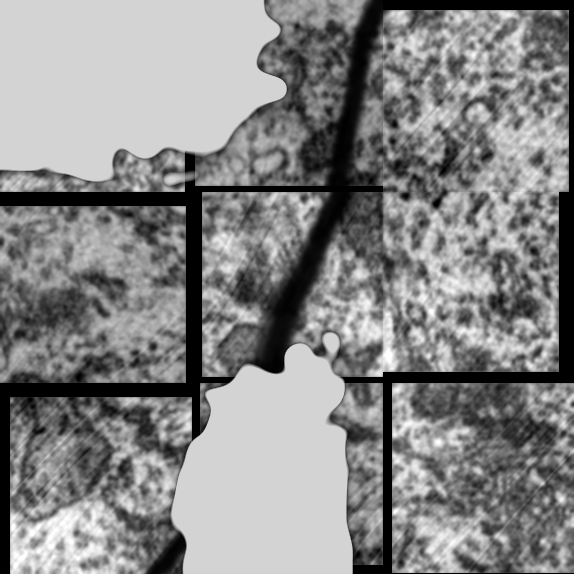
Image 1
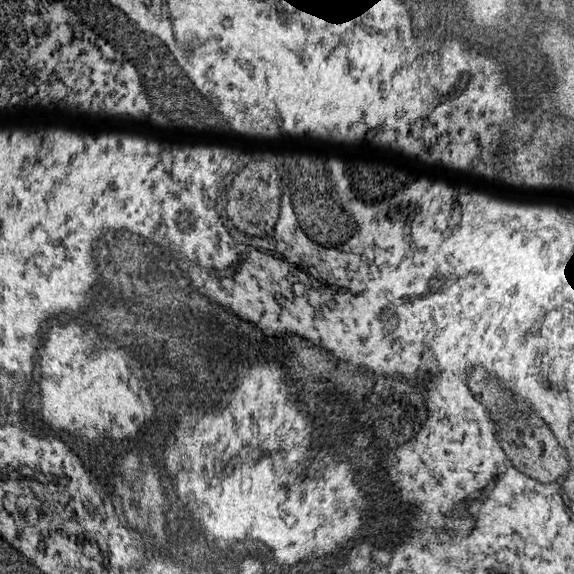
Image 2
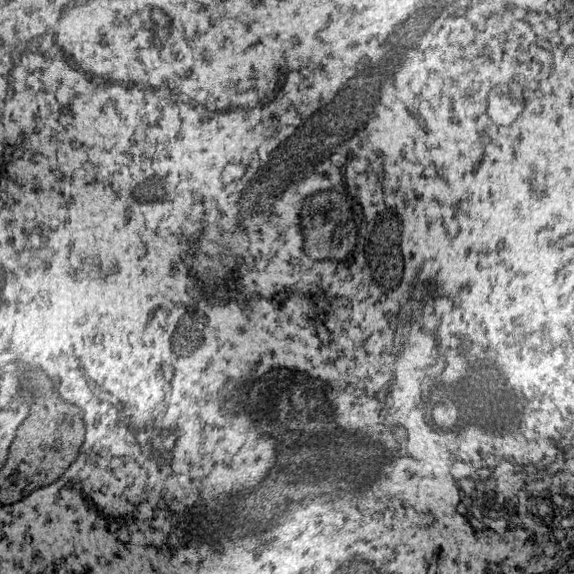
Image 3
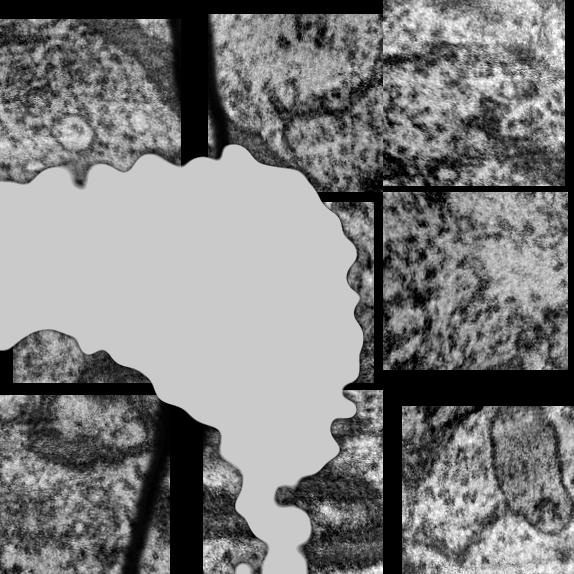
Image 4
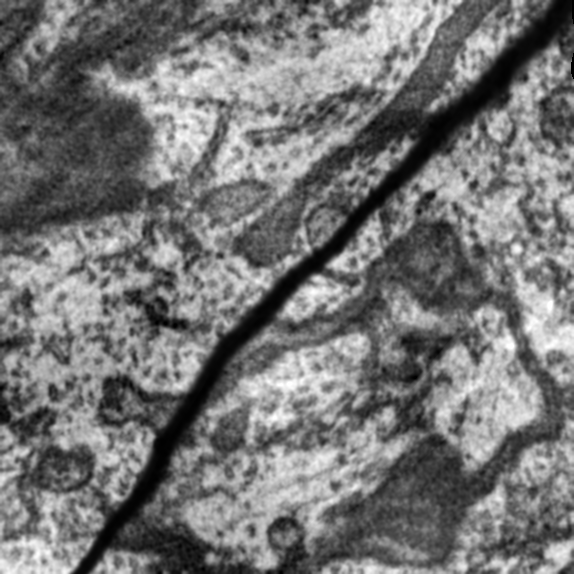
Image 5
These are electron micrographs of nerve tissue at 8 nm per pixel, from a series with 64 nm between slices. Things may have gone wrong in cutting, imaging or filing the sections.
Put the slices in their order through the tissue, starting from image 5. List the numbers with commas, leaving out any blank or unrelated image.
5, 2, 4, 3, 1

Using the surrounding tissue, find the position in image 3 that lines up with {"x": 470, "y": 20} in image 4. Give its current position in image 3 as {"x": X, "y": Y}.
{"x": 66, "y": 28}

